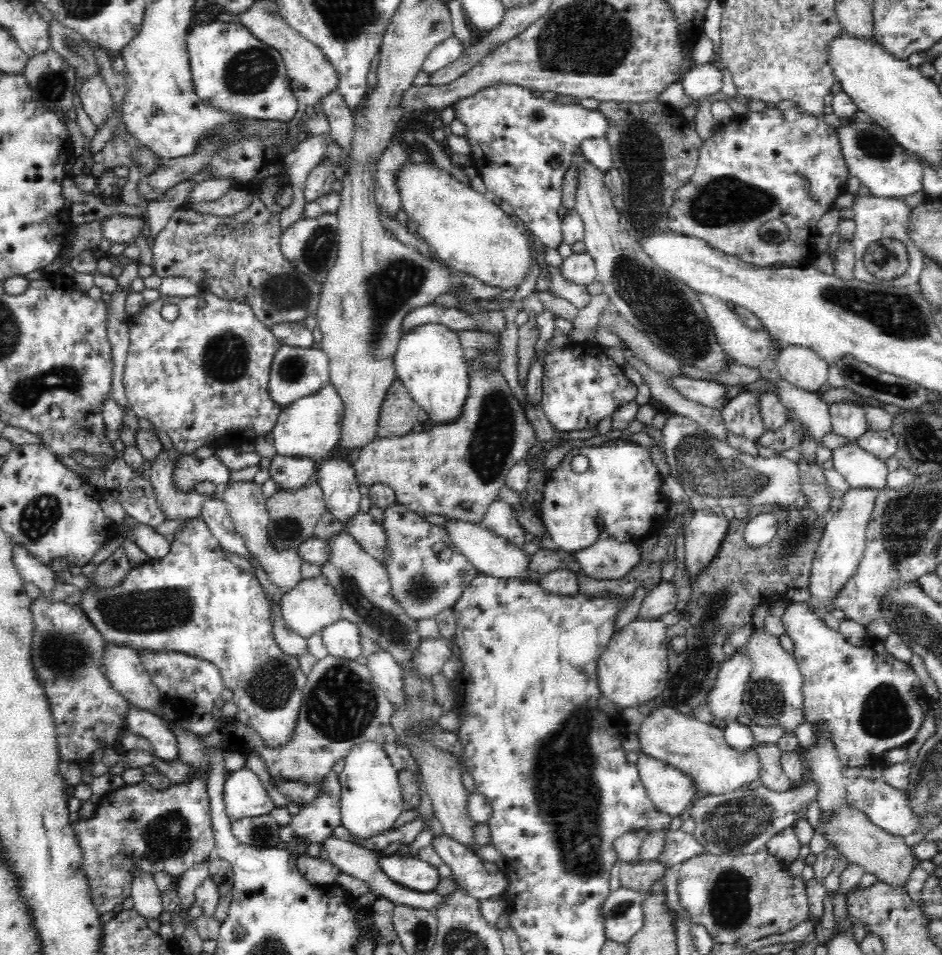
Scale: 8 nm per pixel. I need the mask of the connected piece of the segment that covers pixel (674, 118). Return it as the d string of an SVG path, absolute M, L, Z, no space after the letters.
M656 101L600 102L598 111L608 119L605 137L612 147L613 166L620 171L626 191L626 209L622 214L629 225L624 226L625 231L636 242L643 234L672 231L668 210L679 186L685 185L695 172L703 141L680 112Z

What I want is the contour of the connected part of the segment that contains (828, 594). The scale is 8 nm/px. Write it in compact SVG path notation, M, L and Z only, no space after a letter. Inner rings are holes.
M849 489L842 495L840 511L828 518L813 558L808 587L810 597L806 602L816 615L833 610L833 600L854 574L865 551L867 525L870 524L871 513L874 512L875 500L881 492L884 489Z

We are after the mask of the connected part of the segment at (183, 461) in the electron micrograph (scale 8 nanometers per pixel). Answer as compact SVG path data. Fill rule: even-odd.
M178 454L176 457L180 458L173 469L173 484L183 494L196 492L196 486L206 482L222 489L230 480L231 471L217 456L200 459L194 454Z

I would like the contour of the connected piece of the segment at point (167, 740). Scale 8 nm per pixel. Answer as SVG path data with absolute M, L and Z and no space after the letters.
M132 705L127 712L125 725L132 734L148 740L158 759L168 763L180 759L176 737L158 715Z

